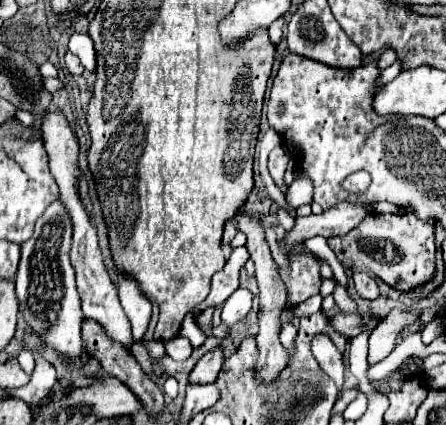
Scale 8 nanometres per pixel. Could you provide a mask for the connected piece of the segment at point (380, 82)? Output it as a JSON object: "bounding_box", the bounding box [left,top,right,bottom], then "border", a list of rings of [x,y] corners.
{"bounding_box":[375,62,401,88],"border":[[[395,62],[395,64],[393,64],[393,66],[389,66],[389,68],[385,68],[385,70],[381,72],[381,76],[377,78],[377,84],[375,84],[375,86],[377,86],[377,88],[381,88],[381,86],[385,86],[387,82],[391,82],[391,80],[401,72],[399,68],[401,68],[401,64],[399,64],[399,62]]]}

